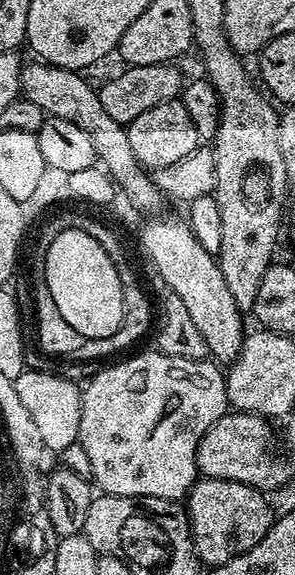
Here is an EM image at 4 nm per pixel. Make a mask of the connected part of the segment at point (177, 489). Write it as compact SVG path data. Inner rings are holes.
M150 348L150 350L145 350L142 354L137 354L134 358L129 358L126 362L117 362L114 361L112 364L114 366L109 366L106 370L101 370L89 383L84 383L82 392L81 392L81 419L79 420L79 441L83 444L84 450L87 452L87 457L91 459L91 478L94 483L106 494L118 494L124 498L171 498L174 500L181 500L188 495L189 491L193 489L193 483L198 481L199 471L197 468L197 449L201 443L201 438L207 432L207 428L211 428L211 424L215 424L215 420L219 420L227 412L227 407L229 406L229 397L225 391L225 374L223 373L222 367L218 365L216 361L206 360L205 358L200 358L199 360L187 360L183 356L167 356L162 354L160 350L156 348Z

